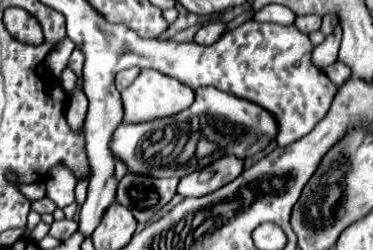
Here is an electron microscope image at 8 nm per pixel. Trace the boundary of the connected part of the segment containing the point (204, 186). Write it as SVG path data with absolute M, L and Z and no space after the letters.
M225 154L219 160L211 162L209 166L181 178L177 192L185 198L205 196L205 194L211 194L211 192L223 188L223 184L229 184L241 172L243 172L243 160L233 154Z

